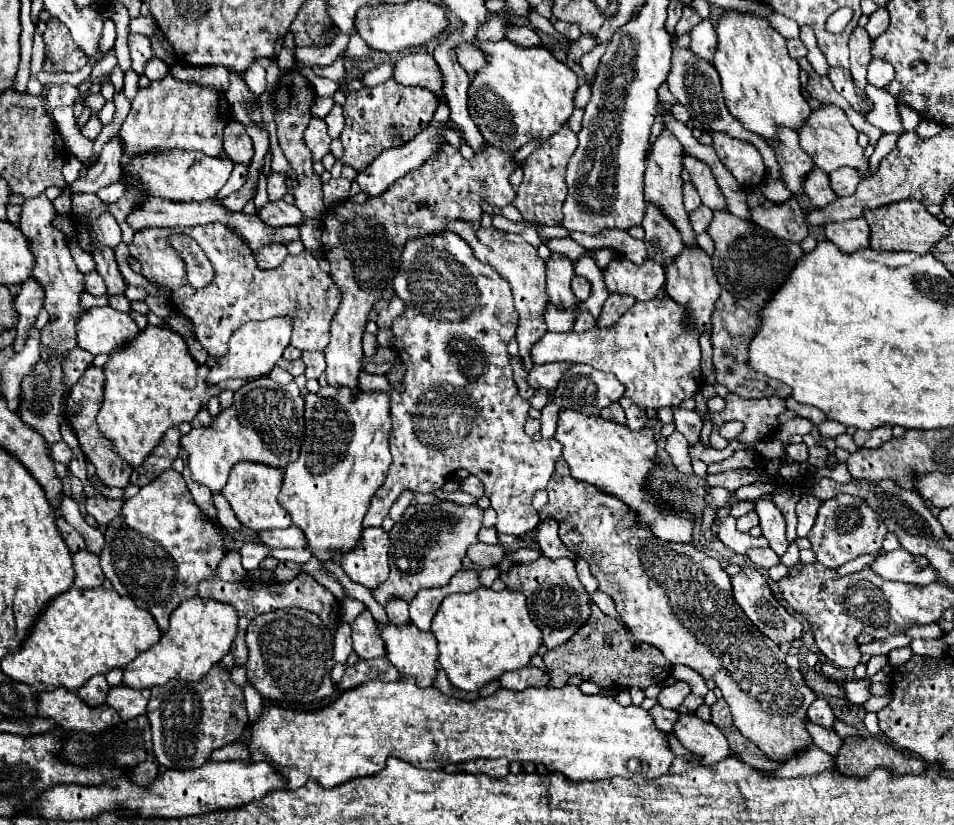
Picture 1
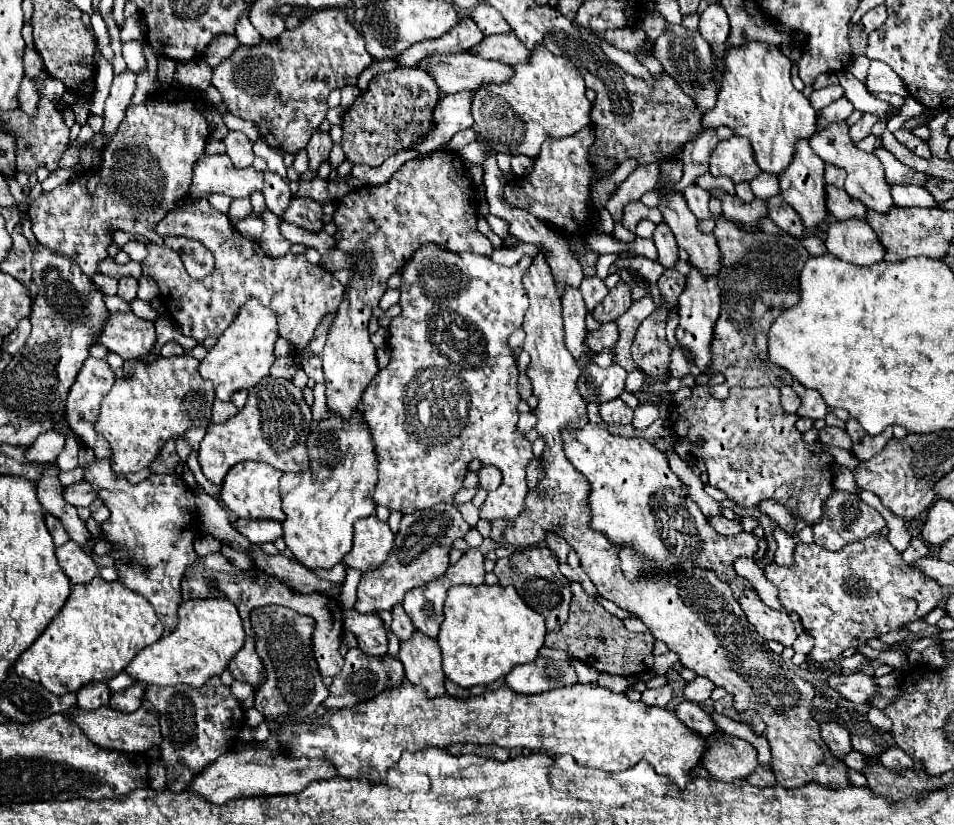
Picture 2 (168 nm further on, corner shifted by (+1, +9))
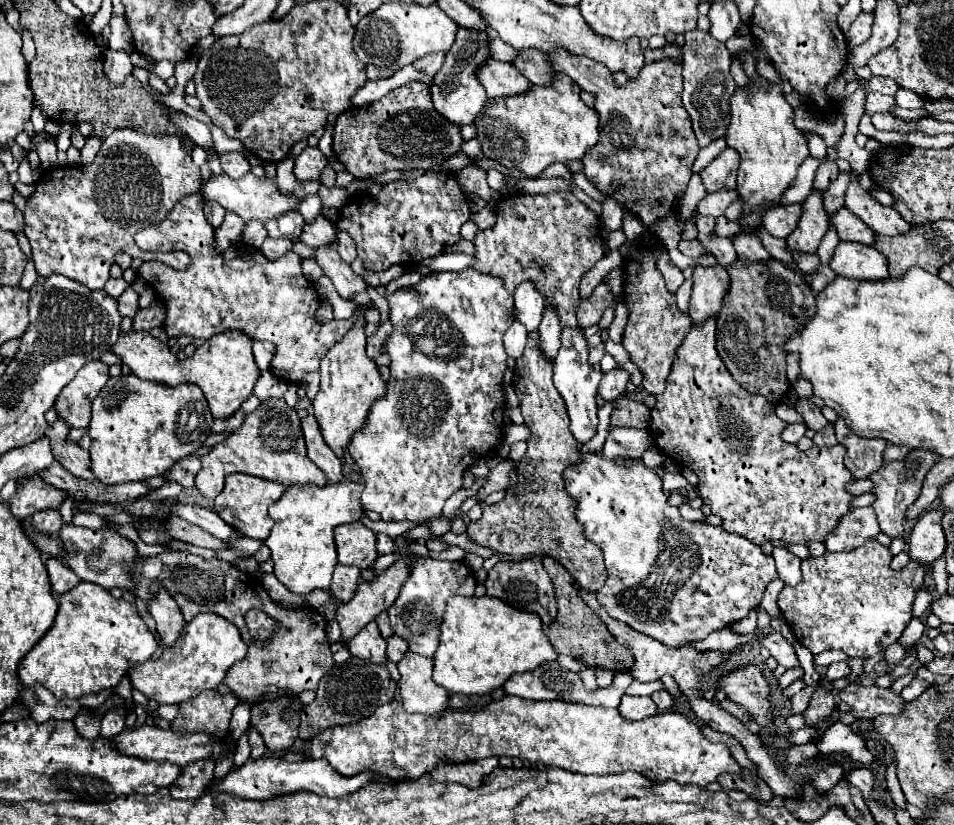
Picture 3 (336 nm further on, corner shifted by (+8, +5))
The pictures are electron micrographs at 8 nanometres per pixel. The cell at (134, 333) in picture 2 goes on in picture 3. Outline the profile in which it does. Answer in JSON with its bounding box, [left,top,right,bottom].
[112,329,260,419]

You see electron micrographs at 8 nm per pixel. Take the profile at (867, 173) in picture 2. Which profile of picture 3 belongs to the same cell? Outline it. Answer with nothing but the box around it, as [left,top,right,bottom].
[846,171,910,235]

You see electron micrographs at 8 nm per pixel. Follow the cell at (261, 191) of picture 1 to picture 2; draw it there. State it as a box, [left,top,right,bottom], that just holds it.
[259,209,291,257]

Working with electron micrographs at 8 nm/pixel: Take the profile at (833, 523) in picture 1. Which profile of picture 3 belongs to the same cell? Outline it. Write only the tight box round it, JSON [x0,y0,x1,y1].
[824,507,880,553]

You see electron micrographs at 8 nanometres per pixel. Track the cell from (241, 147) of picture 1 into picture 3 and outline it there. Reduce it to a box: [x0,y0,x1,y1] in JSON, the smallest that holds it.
[220,153,250,179]

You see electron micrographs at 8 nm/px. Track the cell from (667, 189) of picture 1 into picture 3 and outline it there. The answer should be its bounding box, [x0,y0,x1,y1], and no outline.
[690,265,730,323]

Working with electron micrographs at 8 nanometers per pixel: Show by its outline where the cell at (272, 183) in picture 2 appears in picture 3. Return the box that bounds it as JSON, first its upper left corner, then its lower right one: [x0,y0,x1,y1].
[264,211,304,239]

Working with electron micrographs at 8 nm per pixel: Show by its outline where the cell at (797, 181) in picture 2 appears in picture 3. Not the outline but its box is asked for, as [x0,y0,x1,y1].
[786,191,830,253]

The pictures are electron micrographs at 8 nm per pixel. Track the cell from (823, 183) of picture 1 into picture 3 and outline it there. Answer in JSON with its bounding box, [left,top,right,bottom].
[830,207,874,245]

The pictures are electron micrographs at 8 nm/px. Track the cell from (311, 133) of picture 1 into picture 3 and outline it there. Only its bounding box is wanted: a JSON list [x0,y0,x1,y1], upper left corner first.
[294,145,326,181]

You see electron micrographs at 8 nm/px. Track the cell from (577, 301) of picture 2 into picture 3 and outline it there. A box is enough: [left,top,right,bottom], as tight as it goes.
[554,327,602,443]

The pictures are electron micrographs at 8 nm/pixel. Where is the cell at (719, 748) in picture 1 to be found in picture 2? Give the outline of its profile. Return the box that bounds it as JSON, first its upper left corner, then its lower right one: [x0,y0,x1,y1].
[703,733,757,783]

